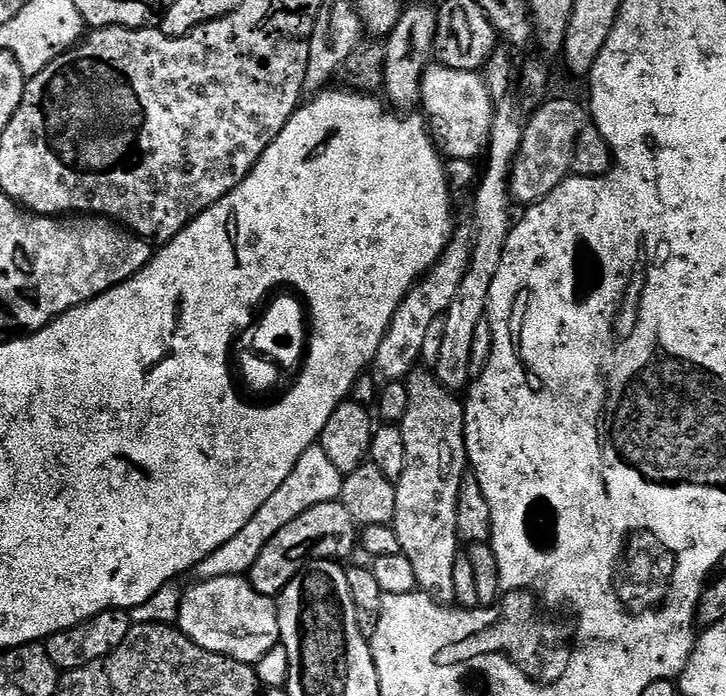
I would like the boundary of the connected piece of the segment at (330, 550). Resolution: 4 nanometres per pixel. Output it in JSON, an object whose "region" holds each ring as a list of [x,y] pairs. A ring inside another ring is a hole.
{"region":[[[339,500],[322,502],[306,514],[298,514],[290,526],[282,526],[266,546],[262,546],[262,554],[258,554],[258,562],[246,573],[246,578],[263,596],[279,597],[280,592],[294,579],[298,566],[309,560],[343,561],[358,548],[358,525],[350,510]]]}

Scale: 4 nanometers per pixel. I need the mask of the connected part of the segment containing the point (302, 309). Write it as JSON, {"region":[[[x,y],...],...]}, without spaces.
{"region":[[[282,284],[267,286],[255,303],[246,306],[244,322],[258,328],[258,348],[262,352],[264,364],[274,364],[280,372],[298,372],[298,378],[310,367],[312,360],[312,338],[310,338],[310,314],[313,308],[290,286],[288,290]]]}

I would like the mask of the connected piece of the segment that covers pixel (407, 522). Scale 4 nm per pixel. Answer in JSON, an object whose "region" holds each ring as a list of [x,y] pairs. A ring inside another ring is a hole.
{"region":[[[428,370],[412,372],[406,381],[410,406],[398,427],[406,441],[406,470],[396,485],[394,529],[403,555],[410,558],[421,592],[448,606],[455,601],[454,562],[462,548],[458,530],[460,487],[469,471],[464,441],[464,405]]]}

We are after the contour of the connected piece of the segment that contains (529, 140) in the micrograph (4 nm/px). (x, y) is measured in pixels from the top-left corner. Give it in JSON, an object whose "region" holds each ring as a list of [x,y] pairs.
{"region":[[[545,99],[537,107],[541,108],[527,117],[522,146],[512,167],[512,177],[508,179],[513,201],[520,206],[531,206],[545,200],[563,180],[568,179],[578,134],[582,134],[582,130],[590,124],[590,112],[585,105],[583,108],[576,100],[552,99]]]}

